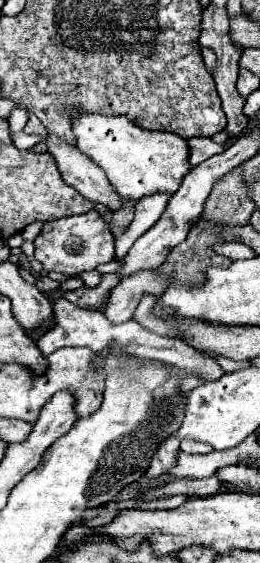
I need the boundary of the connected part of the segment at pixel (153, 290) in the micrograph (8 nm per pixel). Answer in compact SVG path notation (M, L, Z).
M138 272L132 276L122 278L122 282L112 290L104 316L110 324L128 322L138 306L138 300L144 292L148 294L162 294L166 290L166 276L154 272Z

